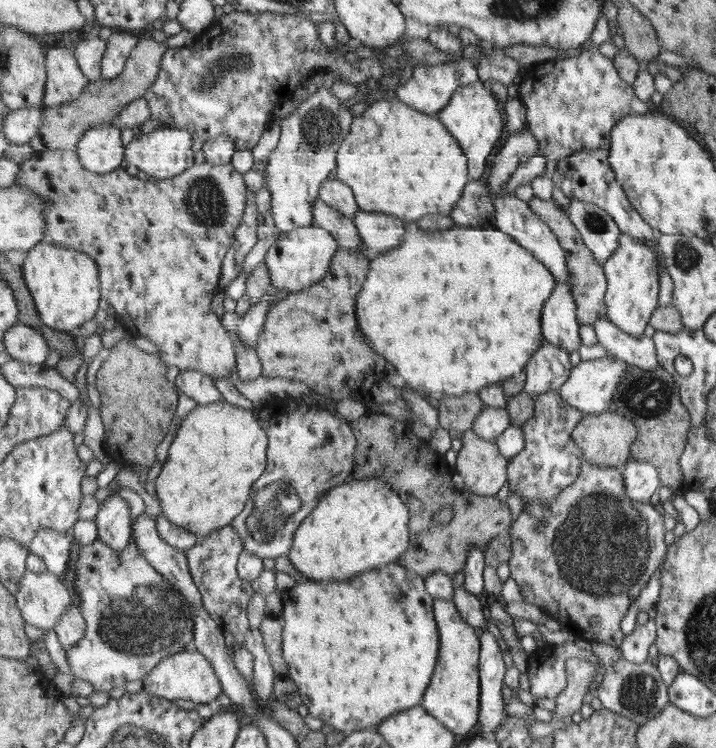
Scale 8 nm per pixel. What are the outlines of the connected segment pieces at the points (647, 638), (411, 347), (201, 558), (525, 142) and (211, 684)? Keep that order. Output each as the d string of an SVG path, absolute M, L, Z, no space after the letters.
M656 624L637 625L637 628L624 638L622 654L633 663L650 662L649 646L656 643L657 635Z
M455 226L446 230L431 229L417 232L407 232L404 240L405 244L397 248L392 248L379 254L370 260L369 273L363 284L363 290L358 299L357 317L359 317L359 327L365 333L369 345L383 355L388 363L393 363L397 367L397 372L407 380L407 384L415 390L423 392L447 392L447 396L463 396L467 393L478 393L487 386L504 383L509 378L515 377L526 370L533 354L546 342L542 331L542 315L546 303L552 298L557 286L557 279L551 273L545 263L517 243L513 236L498 229L474 229L471 227Z
M229 525L209 533L205 538L200 538L193 548L185 552L205 608L223 632L230 632L233 635L245 634L249 630L251 622L248 618L248 606L255 594L252 582L243 580L238 572L238 562L243 551L241 535L233 525Z
M525 128L521 134L510 134L504 147L495 154L492 161L491 172L487 178L489 190L494 195L503 191L520 167L521 156L531 158L539 153L539 149L539 140L529 128Z
M184 651L165 658L153 671L149 672L145 679L131 681L124 689L130 694L145 691L171 702L173 700L190 700L195 705L209 704L224 693L222 683L210 660L198 651Z

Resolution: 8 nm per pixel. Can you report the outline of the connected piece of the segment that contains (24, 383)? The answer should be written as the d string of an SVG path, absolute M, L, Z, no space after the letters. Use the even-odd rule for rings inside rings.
M11 359L1 365L3 376L15 387L47 387L59 392L72 403L79 401L79 388L65 378L56 368L44 364L29 364Z

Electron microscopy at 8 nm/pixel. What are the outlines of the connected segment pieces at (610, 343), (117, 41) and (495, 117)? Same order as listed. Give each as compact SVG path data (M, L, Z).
M599 317L593 327L598 342L614 357L645 370L661 368L653 335L634 338L605 317Z
M127 31L111 34L102 62L102 78L113 79L123 73L131 53L139 44L141 36L142 34Z
M480 79L459 87L451 97L449 106L438 115L467 155L471 180L479 180L485 175L487 158L491 156L491 152L493 154L496 151L495 148L503 136L503 126L506 126L503 124L505 114L499 112L499 105L487 83Z

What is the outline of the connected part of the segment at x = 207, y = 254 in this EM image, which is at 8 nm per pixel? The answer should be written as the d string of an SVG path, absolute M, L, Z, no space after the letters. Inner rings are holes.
M52 150L35 153L35 156L28 162L23 162L17 176L16 184L36 193L44 199L44 216L47 238L56 246L74 249L91 255L95 259L100 272L102 282L102 299L108 303L118 313L119 320L132 320L133 326L143 338L153 342L160 356L168 367L176 366L182 372L187 370L201 370L214 380L217 378L229 378L233 374L233 368L238 366L236 348L231 333L225 329L222 318L213 312L213 298L221 288L220 280L223 270L223 259L234 246L237 238L237 231L243 222L245 210L248 208L248 190L243 180L243 174L238 172L232 164L222 166L212 166L208 163L197 164L188 169L182 176L165 180L146 181L137 178L134 170L130 167L122 168L108 174L96 174L86 170L80 162L77 151L72 150Z

